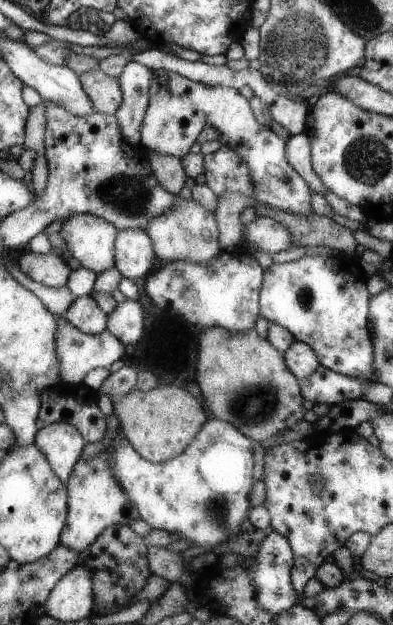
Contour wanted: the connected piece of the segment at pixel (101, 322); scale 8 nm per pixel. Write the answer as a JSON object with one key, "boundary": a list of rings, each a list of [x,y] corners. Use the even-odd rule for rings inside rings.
{"boundary":[[[91,295],[77,297],[61,316],[88,334],[101,334],[107,328],[107,313]]]}

